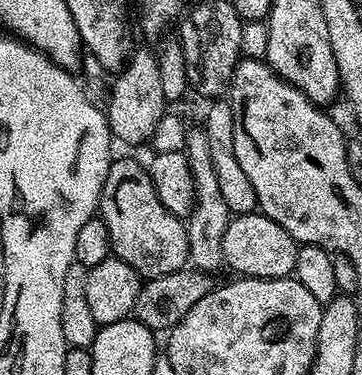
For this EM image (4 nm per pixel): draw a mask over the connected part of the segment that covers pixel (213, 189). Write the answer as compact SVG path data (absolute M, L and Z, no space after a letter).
M191 128L187 132L184 152L194 180L194 210L191 211L186 221L186 234L190 248L189 264L201 272L213 274L214 269L221 270L224 265L222 243L224 231L228 227L232 214L220 195L220 183L216 180L216 169L212 167L212 157L208 155L205 128Z

